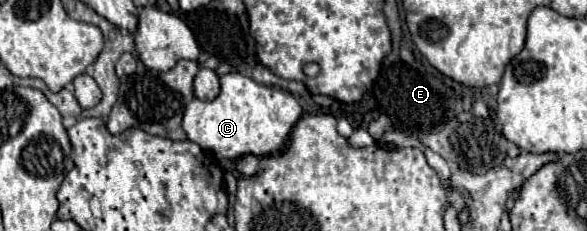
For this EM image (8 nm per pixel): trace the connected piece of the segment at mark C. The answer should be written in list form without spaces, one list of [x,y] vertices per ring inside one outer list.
[[[233,72],[221,78],[221,94],[215,100],[205,102],[193,98],[185,106],[183,130],[187,132],[187,138],[191,142],[199,144],[201,150],[215,156],[217,160],[235,160],[245,154],[265,156],[275,154],[277,150],[281,150],[281,146],[285,146],[289,130],[293,130],[301,114],[303,108],[293,94],[279,88],[261,86],[241,72]]]

